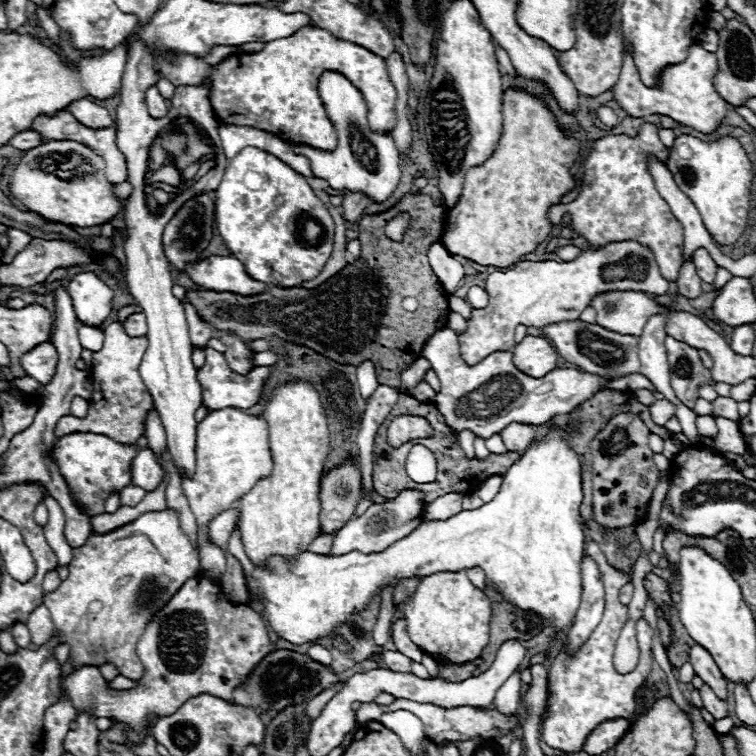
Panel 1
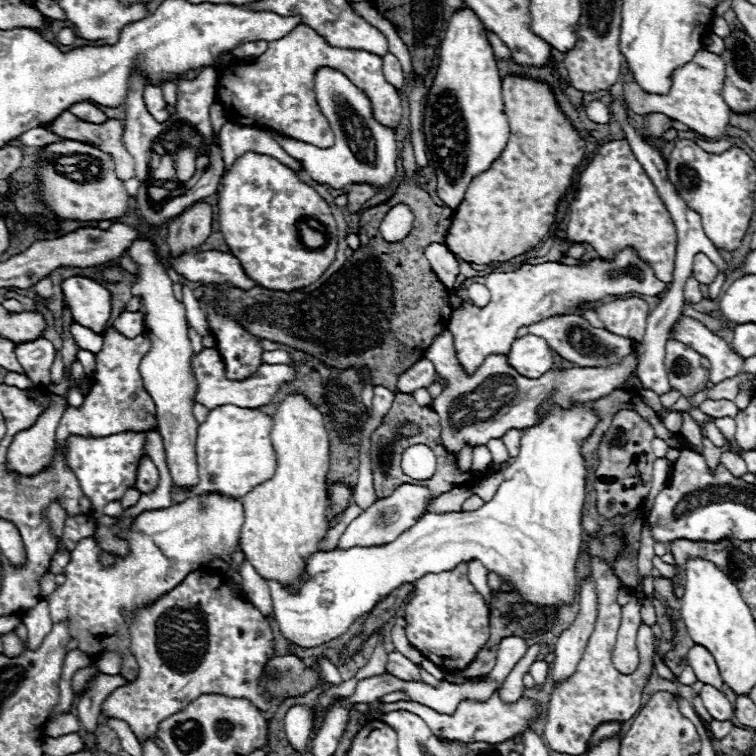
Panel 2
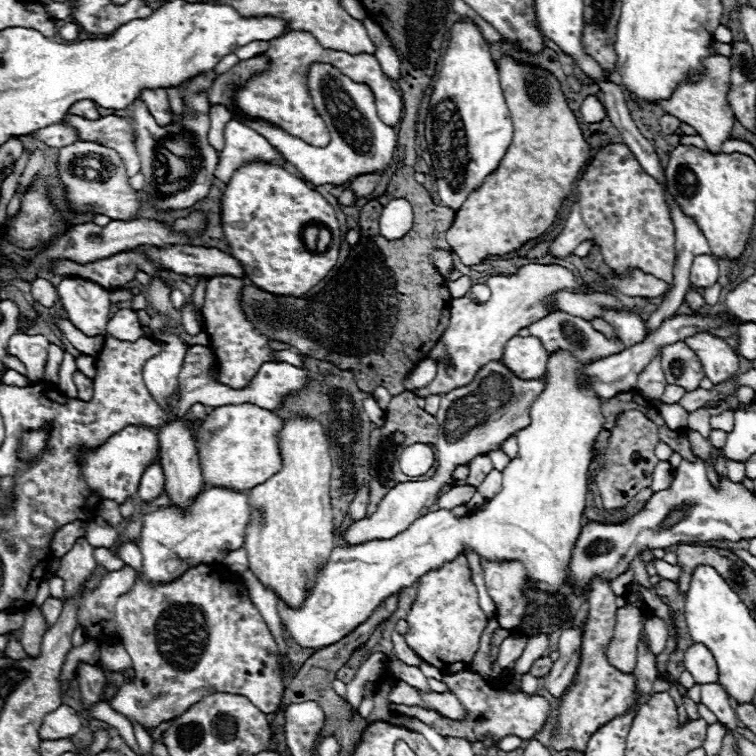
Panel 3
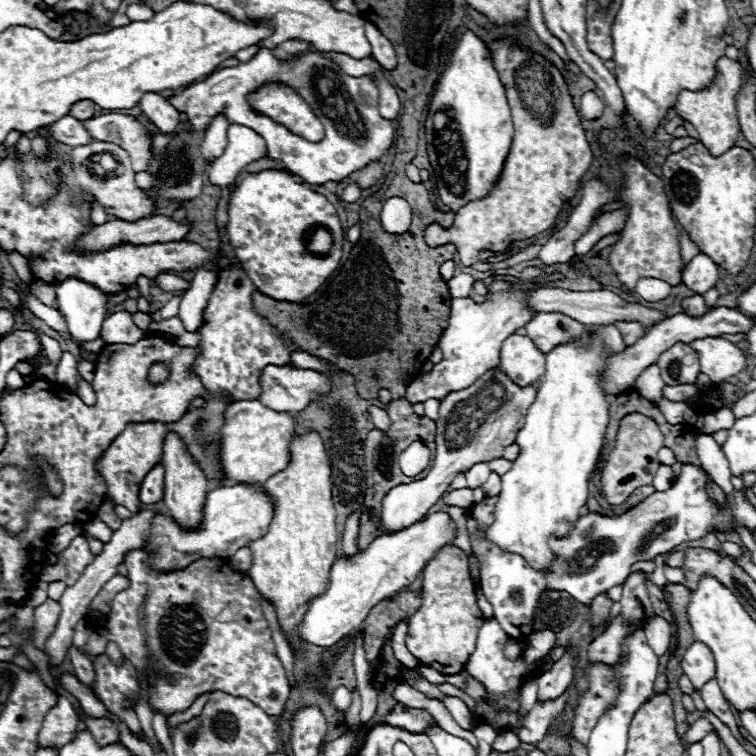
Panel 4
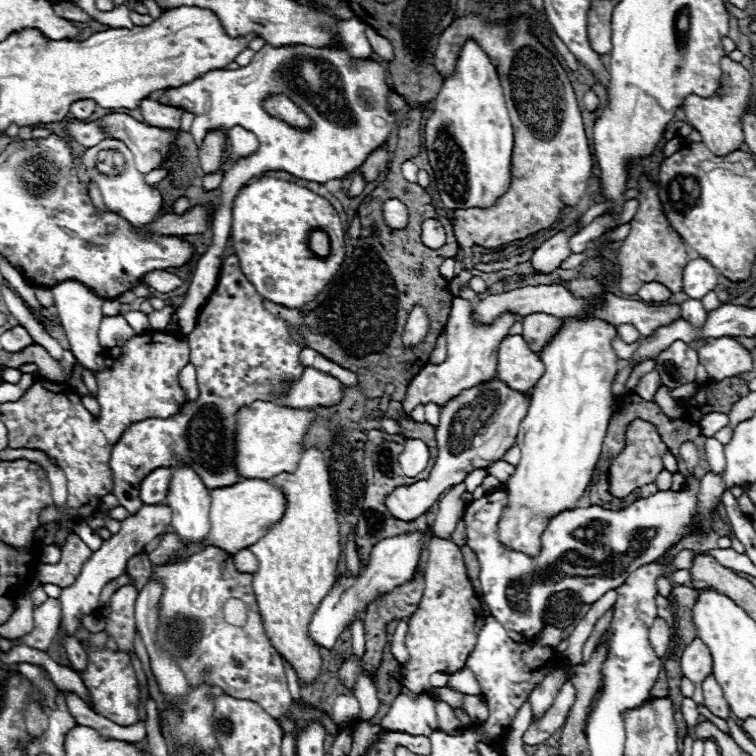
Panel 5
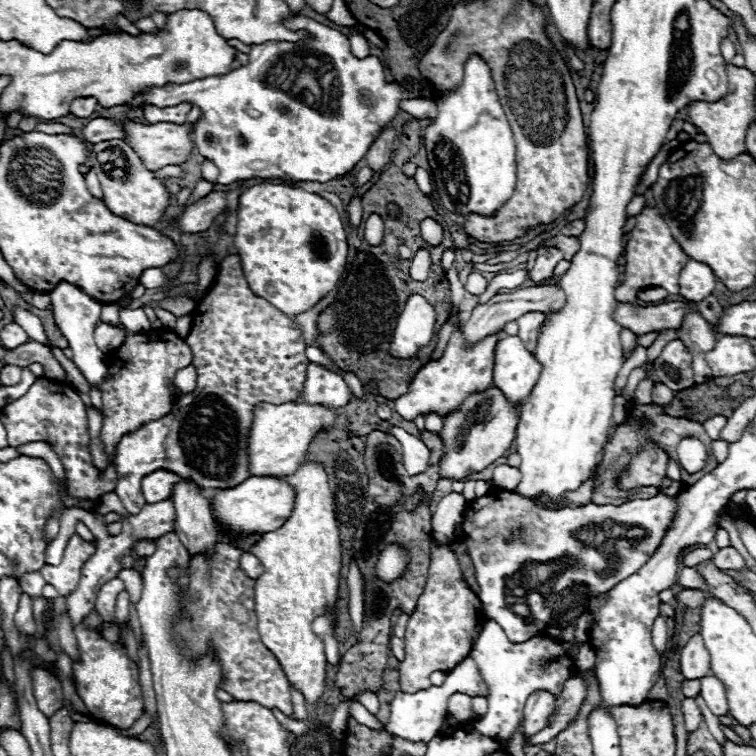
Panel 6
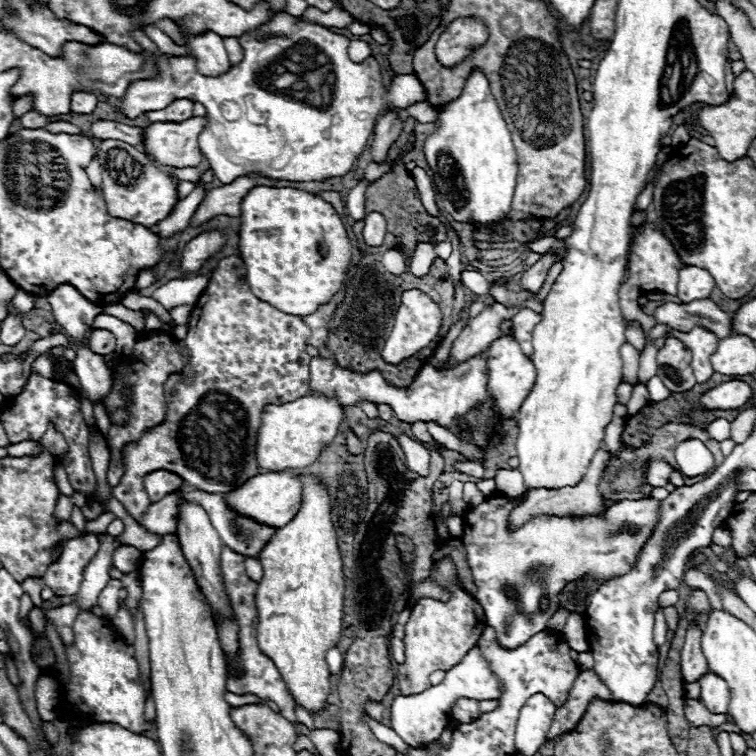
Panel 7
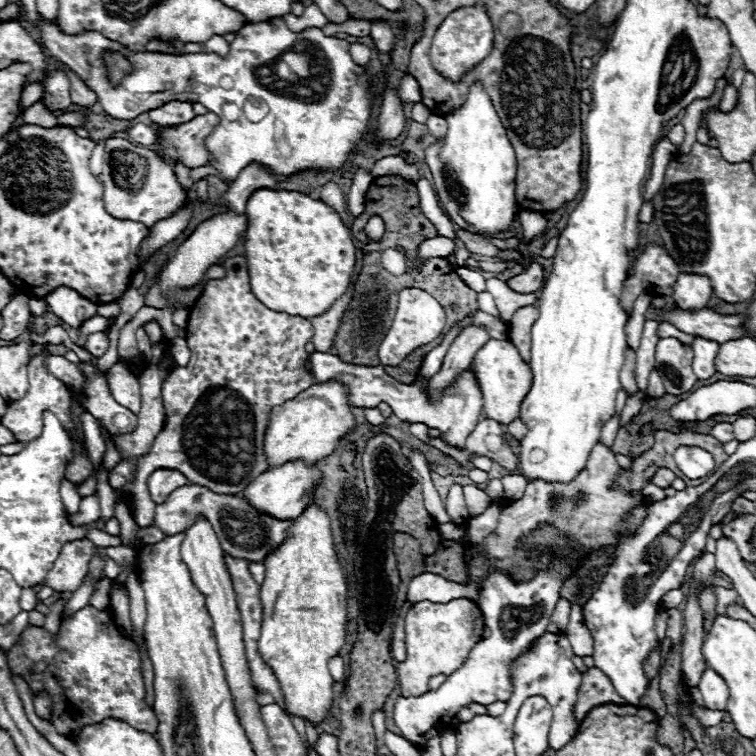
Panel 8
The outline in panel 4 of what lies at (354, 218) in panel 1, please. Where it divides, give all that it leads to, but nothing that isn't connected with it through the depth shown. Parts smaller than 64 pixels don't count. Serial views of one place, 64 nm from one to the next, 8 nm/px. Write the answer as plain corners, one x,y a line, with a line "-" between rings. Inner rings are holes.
376,162
376,164
370,164
370,166
366,166
366,168
350,174
348,178
352,182
356,182
362,190
366,190
366,188
370,188
370,186
374,186
378,182
378,178
382,176
382,172
384,172
384,162

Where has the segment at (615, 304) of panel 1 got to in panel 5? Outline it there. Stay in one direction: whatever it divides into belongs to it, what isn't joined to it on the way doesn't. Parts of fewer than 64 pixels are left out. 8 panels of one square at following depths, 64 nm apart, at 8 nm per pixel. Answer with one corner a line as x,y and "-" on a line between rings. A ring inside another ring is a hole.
618,324
616,330
618,330
620,338
624,342
628,342
628,344
632,344
632,342
636,342
640,338
640,332
636,332
636,328
632,328
632,324

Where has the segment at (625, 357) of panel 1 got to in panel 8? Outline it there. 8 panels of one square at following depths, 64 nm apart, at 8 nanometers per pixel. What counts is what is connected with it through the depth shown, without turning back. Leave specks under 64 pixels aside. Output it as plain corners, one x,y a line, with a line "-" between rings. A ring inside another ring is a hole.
524,306
514,312
508,324
508,340
518,348
520,356
528,362
530,360
530,328
538,318
536,306

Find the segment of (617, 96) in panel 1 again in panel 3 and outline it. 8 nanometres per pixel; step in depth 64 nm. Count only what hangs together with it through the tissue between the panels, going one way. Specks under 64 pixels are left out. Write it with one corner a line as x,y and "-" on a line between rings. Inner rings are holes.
710,56
704,60
706,74
698,82
682,82
668,100
658,100
658,106
670,114
676,116
680,122
690,124
698,136
704,138
710,152
718,152
720,144
730,138
732,124
734,124
734,112
728,106
726,94
730,88
730,60
726,56

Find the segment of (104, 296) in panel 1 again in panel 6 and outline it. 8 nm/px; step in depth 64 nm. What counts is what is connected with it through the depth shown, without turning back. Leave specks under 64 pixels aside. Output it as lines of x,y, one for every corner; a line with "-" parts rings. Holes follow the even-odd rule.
60,282
52,292
50,292
50,300
52,300
52,312
56,318
58,328
62,330
62,334
66,336
70,350
74,352
72,362
82,370
84,378
90,384
100,386
100,382
104,380
104,376
108,374
108,366
106,366
106,354
98,350
96,342
94,342
94,330
100,322
100,308
102,304
94,298
90,298
82,288
70,284
70,282

